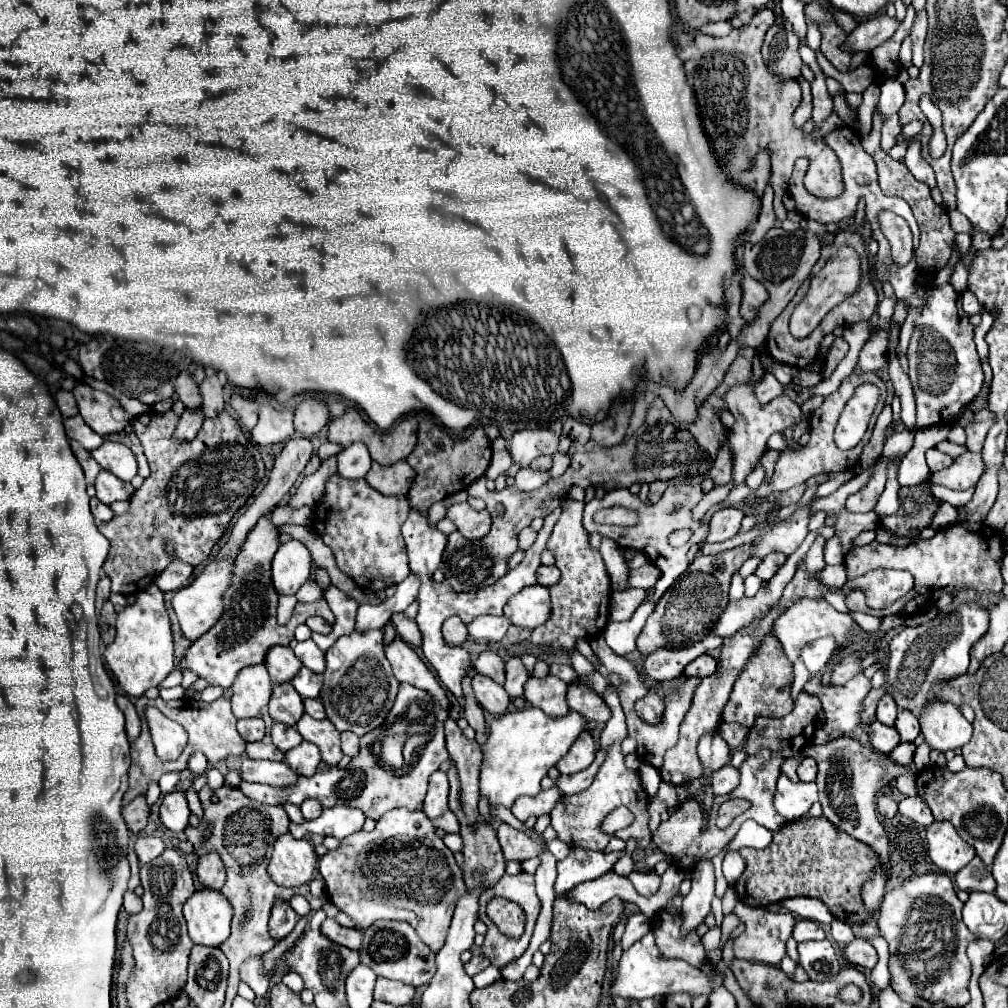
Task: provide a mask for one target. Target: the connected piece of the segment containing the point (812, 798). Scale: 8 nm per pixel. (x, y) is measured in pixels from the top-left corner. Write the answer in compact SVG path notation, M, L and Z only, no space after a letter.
M781 775L777 781L775 793L775 809L787 819L795 821L805 815L811 805L817 801L817 785L815 783L793 783L787 775Z

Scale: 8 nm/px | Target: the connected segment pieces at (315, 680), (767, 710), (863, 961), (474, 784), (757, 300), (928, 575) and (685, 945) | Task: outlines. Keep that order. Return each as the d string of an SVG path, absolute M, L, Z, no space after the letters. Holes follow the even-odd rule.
M303 667L297 675L295 675L295 679L291 681L293 683L293 687L297 689L297 693L301 695L301 697L319 697L319 691L321 691L321 687L323 687L323 675L317 675L317 673L311 673L311 669L307 669L307 667Z
M771 635L763 637L747 665L743 667L743 673L739 673L731 697L723 709L723 721L731 723L737 721L741 725L751 727L755 723L757 715L765 717L785 717L793 709L791 699L791 683L793 683L793 665L787 661L787 655L783 653L783 647L779 641Z
M855 939L845 947L845 955L849 963L863 967L863 969L873 969L877 965L877 951L863 939Z
M451 717L445 721L445 735L449 757L455 763L461 779L461 803L467 813L467 819L473 821L477 817L477 801L479 801L481 747L477 745L477 741L469 741Z
M745 275L741 279L741 293L743 293L741 295L741 317L745 321L751 321L751 319L755 319L761 303L767 301L767 291L759 281Z
M963 523L939 529L933 539L919 541L919 543L907 545L907 547L881 545L881 543L873 541L865 547L853 549L845 557L847 579L861 577L875 569L905 569L915 577L915 587L904 597L879 611L869 609L863 603L863 593L859 589L851 589L847 593L845 603L847 603L849 611L867 613L873 617L887 617L887 615L895 615L895 613L907 613L907 617L909 617L909 615L917 615L917 613L925 613L925 611L933 609L941 595L955 595L961 589L973 587L979 593L983 593L983 591L1001 593L1001 589L1003 589L1003 579L1001 579L1003 555L1005 555L1003 539L999 537L999 533L995 533L995 531L991 533L991 529L987 527L987 539L985 539L979 529L971 529L971 525L963 525ZM910 600L913 605L908 603Z
M663 911L653 919L653 935L657 949L667 959L683 959L689 965L695 965L697 969L703 969L703 973L711 973L713 965L707 961L707 953L701 945L701 939L697 933L683 935L681 931L681 915L671 915Z

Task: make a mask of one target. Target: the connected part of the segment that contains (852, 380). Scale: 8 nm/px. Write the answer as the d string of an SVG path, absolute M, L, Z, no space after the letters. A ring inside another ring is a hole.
M851 373L847 379L841 381L839 389L835 393L831 393L829 397L825 397L823 405L817 408L811 415L811 439L805 447L799 447L799 449L785 449L781 451L779 459L777 459L777 465L775 465L775 471L773 471L773 477L767 479L765 483L761 483L761 487L757 491L753 491L755 497L767 497L769 493L781 493L781 491L787 491L795 485L801 485L805 483L809 477L813 475L819 475L819 473L835 473L835 471L845 471L849 467L853 467L857 461L859 461L859 455L861 455L861 447L870 440L876 420L886 405L887 389L883 379L877 375L877 373ZM861 383L875 383L880 390L879 405L875 407L873 415L871 417L869 427L866 431L866 436L863 437L859 447L857 449L851 449L851 451L839 451L839 447L833 443L833 431L835 431L835 425L837 425L837 419L845 407L845 403L851 399L853 391L857 385Z

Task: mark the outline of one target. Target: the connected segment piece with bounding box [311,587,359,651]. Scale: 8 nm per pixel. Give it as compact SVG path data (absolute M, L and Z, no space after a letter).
M329 587L325 591L325 601L329 603L329 607L331 607L331 611L335 615L333 631L329 635L317 635L317 633L311 635L311 639L323 651L327 651L341 635L345 635L347 631L353 631L353 627L355 627L355 613L357 613L357 607L359 607L355 599L347 597L337 587Z

